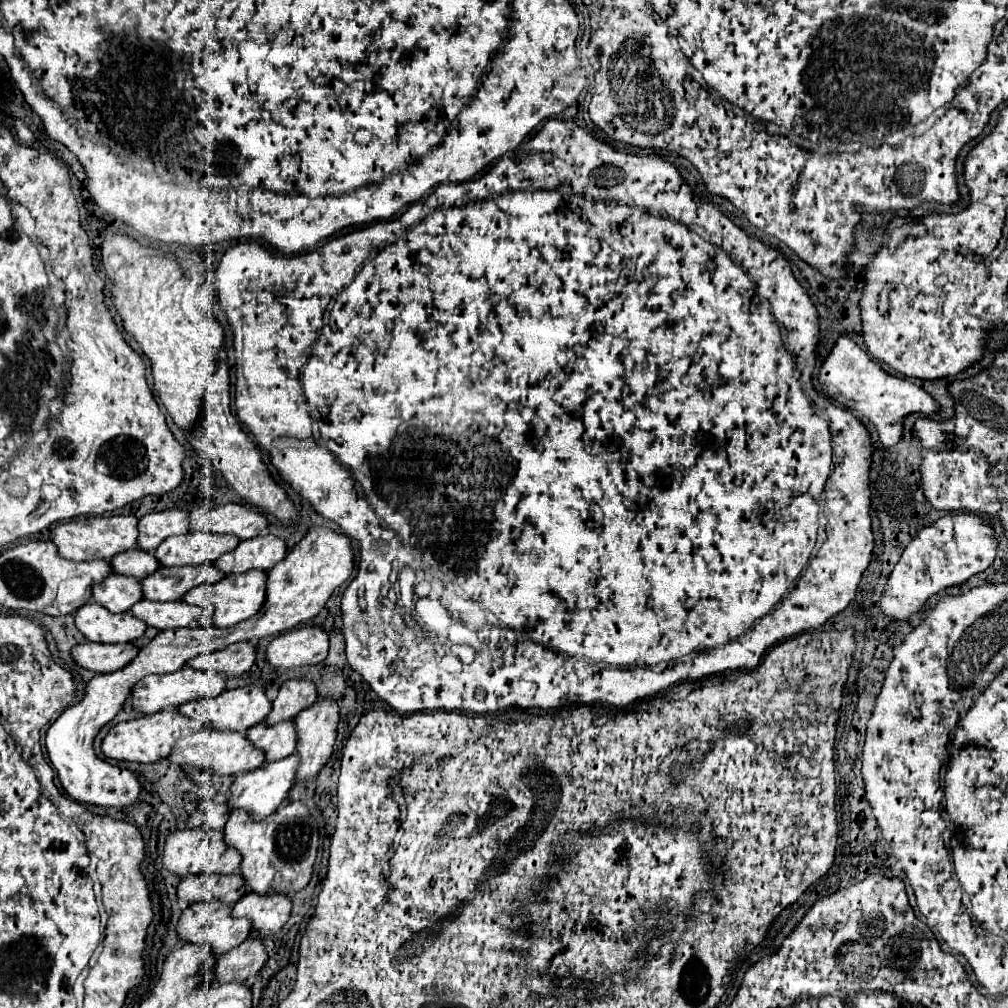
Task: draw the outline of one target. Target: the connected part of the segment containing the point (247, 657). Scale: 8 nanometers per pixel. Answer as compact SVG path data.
M250 641L232 643L226 649L214 651L210 655L198 655L188 661L192 669L200 671L212 671L212 673L224 673L228 677L240 677L244 675L256 659L256 647Z

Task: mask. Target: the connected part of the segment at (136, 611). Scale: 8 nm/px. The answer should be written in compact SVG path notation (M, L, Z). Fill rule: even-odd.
M138 601L132 609L132 615L146 621L150 627L156 629L178 629L178 627L190 627L196 623L198 617L206 615L202 607L186 605L184 601L172 601L172 603L160 603L160 601Z

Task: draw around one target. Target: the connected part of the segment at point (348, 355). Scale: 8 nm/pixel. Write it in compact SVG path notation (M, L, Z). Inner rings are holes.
M548 119L548 121L546 121L546 123L544 123L544 127L542 127L542 129L540 129L540 131L538 131L538 133L536 133L536 135L534 135L534 137L532 137L532 139L530 139L530 141L528 141L528 143L530 143L530 145L526 145L526 147L528 147L528 149L526 149L526 153L538 153L538 151L540 151L540 155L526 155L526 157L524 157L524 187L522 187L522 189L516 189L516 191L508 191L508 183L504 183L504 181L502 181L502 183L498 183L498 187L500 187L500 193L498 193L498 195L494 195L494 199L478 199L478 197L474 197L474 195L472 195L472 193L474 193L474 191L472 191L472 189L468 189L468 183L466 183L466 185L464 185L464 183L458 183L458 185L438 185L438 187L436 187L436 189L434 189L434 191L432 191L432 193L430 193L430 195L428 195L428 197L426 197L426 199L422 199L422 203L414 203L414 207L410 207L410 209L408 209L408 211L406 211L406 213L402 213L402 215L400 215L400 217L396 217L396 219L390 219L390 221L386 221L386 223L374 223L374 225L366 225L366 227L362 227L362 229L356 229L356 231L350 231L350 233L344 233L344 235L338 235L338 237L334 237L334 239L330 239L330 241L328 241L328 243L324 243L324 245L320 245L320 247L318 247L318 249L314 249L314 251L308 251L308 253L302 253L302 255L294 255L294 257L286 257L286 255L278 255L278 253L276 253L276 251L270 251L270 249L264 249L264 247L262 247L262 245L260 245L260 243L236 243L236 245L234 245L234 247L230 247L230 249L228 249L228 251L226 251L226 253L224 253L224 257L222 257L222 261L220 261L220 265L218 265L218 269L216 269L216 273L214 273L214 283L212 283L212 287L214 287L214 291L216 291L216 297L218 297L218 305L220 305L220 307L222 307L222 311L224 311L224 313L226 313L226 319L228 319L228 323L230 323L230 327L232 327L232 331L234 331L234 351L236 351L236 413L238 413L238 419L240 419L240 421L242 421L242 423L244 423L244 425L246 425L246 427L248 427L248 431L250 431L250 433L252 433L252 435L254 435L254 439L256 439L256 441L258 441L258 443L260 443L260 445L262 445L262 447L264 447L264 449L266 449L266 451L270 451L270 455L272 455L272 465L274 465L274 467L276 467L276 469L278 469L278 471L280 471L280 475L282 475L282 477L284 477L284 479L286 479L286 481L288 481L288 483L290 483L290 485L292 485L292 489L294 489L294 491L296 491L296 493L300 493L300 495L302 495L302 497L304 497L304 499L308 499L308 501L310 501L310 503L312 503L312 507L314 507L314 509L316 509L316 511L318 511L318 513L320 513L320 515L322 515L322 517L326 517L326 519L330 519L330 521L334 521L334 523L338 523L338 525L340 525L340 531L342 531L342 533L344 533L344 535L348 535L348 537L350 537L350 539L358 539L358 541L360 541L360 565L358 565L358 575L356 575L356 577L354 577L354 581L352 581L352 583L350 583L350 585L348 585L348 587L346 587L346 591L344 591L344 595L342 595L342 607L340 607L340 609L342 609L342 633L344 633L344 637L346 637L346 657L348 657L348 663L350 663L350 667L352 667L352 669L354 669L354 671L356 671L356 673L360 673L360 675L362 675L362 679L364 679L364 681L366 681L366 683L368 683L368 685L370 685L370 687L372 687L372 689L374 689L374 693L376 693L376 695L378 695L378 697L380 697L380 699L384 699L384 701L386 701L386 703L388 703L388 705L390 705L390 707L392 707L392 709L394 709L394 711L398 711L398 713L400 713L400 715L410 715L410 713L416 713L416 711L434 711L434 709L444 709L444 711L466 711L466 713L475 713L475 714L476 714L476 713L477 713L477 714L485 714L485 713L495 713L495 712L498 712L498 711L502 711L502 709L512 709L512 707L520 707L520 709L532 709L532 707L540 707L540 709L554 709L554 707L570 707L570 705L586 705L586 703L592 703L592 701L604 701L604 703L612 703L612 705L618 705L618 707L624 707L624 705L628 705L628 703L632 703L632 701L636 701L636 699L644 699L644 697L648 697L648 695L654 695L654 693L658 693L658 691L660 691L660 689L664 689L664 687L670 687L670 685L674 685L674 683L676 683L676 681L684 681L684 679L700 679L700 677L708 677L708 675L714 675L714 673L722 673L722 671L734 671L734 669L754 669L754 667L756 667L756 665L758 665L758 663L760 663L760 659L762 659L762 655L764 655L764 653L766 653L766 651L768 651L768 649L770 649L770 647L772 647L772 645L774 645L774 643L778 643L778 641L784 641L784 639L790 639L790 637L794 637L794 635L800 635L800 633L804 633L804 631L810 631L810 629L818 629L818 627L820 627L820 625L824 625L824 623L826 623L826 621L828 621L828 619L830 619L830 617L834 617L834 615L836 615L836 613L840 613L840 611L844 611L844 609L846 609L846 607L848 607L848 605L850 605L850 601L852 601L852 599L854 599L854 595L856 595L856 589L858 589L858 583L860 583L860 579L862 579L862 573L864 573L864 571L866 571L866 567L868 567L868 563L870 563L870 561L872 561L872 549L874 549L874 537L872 537L872 521L870 521L870 481L868 481L868 475L870 475L870 459L872 459L872 451L874 451L874 447L872 447L872 441L870 441L870 433L868 433L868 429L866 429L866 427L864 427L864 425L862 425L862 423L860 423L860 421L858 421L858 419L856 419L856 417L854 417L854 415L852 415L852 413L850 413L850 411L846 411L846 409L842 409L842 407L836 407L836 405L834 405L834 403L830 403L830 401L828 401L828 399L826 399L826 401L824 401L824 403L818 403L818 405L820 405L820 411L822 411L822 413L824 413L824 417L826 417L826 421L828 421L828 423L826 423L826 421L824 421L824 419L822 419L822 417L818 417L818 415L816 415L816 413L814 413L814 409L812 409L812 403L810 403L810 401L808 401L808 397L806 397L806 395L804 395L804 391L802 391L802 387L798 387L798 377L796 377L796 371L794 371L794 363L790 363L790 359L792 359L792 355L790 355L790 353L788 353L788 351L786 351L786 347L784 347L784 341L782 341L782 333L784 333L784 335L786 335L786 341L788 341L788 347L790 347L790 349L792 349L792 351L794 351L794 353L796 353L796 359L816 359L816 349L818 349L818 339L820 339L820 335L818 335L818 333L820 333L820 327L818 327L818 311L816 311L816 307L814 307L814 303L812 303L812 301L810 301L810 297L808 297L808 293L806 293L806 291L804 291L804 289L802 289L802 287L800 287L800 283L798 283L798 281L796 281L796 277L794 277L794 273L792 273L792 269L790 269L790 265L788 265L788 261L786 261L786 259L784 259L784 257L782 257L782 255L780 255L780 253L778 253L778 251L776 251L776 249L772 249L772 247L768 247L768 245L764 245L764 243L762 243L762 241L760 241L760 239L754 239L754 237L748 237L748 235L746 235L746 233L744 233L744 231L742 231L742 229L740 229L740 227L738 227L738 225L734 225L734 223L732 223L732 221L730 221L730 219L728 219L728 217L726 217L726 215L724 215L724 213L720 213L720 211L718 211L718 209L714 209L714 207L712 207L712 209L708 209L708 207L698 207L698 205L696 205L696 203L694 203L694 195L692 195L692 191L690 191L690 187L688 187L688 185L686 185L686 181L684 181L684 179L682 179L682 175L680 175L680 173L678 173L678 169L676 169L676 167L674 167L674 163L672 163L672 161L666 161L666 159L662 159L662 157L658 157L658 155L654 155L654 157L648 157L648 155L644 155L644 157L640 157L640 155L628 155L628 153L620 153L620 151L616 151L616 149L612 149L612 147L610 147L610 145L608 145L608 143L604 143L604 141L598 141L598 139L596 139L596 137L592 137L592 135L588 135L588 133L586 133L586 131L582 131L582 129L580 129L580 127L578 127L578 125L576 125L576 123L574 123L574 121L560 121L560 119ZM332 297L336 297L336 299L334 299L334 307L332 307L332 311L330 311L330 319L328 319L328 323L326 323L326 325L324 325L324 327L322 327L322 317L324 317L324 311L326 311L326 307L328 307L328 303L330 303L330 301L332 301ZM308 403L310 403L310 415L314 415L314 419L318 419L318 427L320 427L320 437L322 437L322 441L324 441L324 443L326 443L326 447L328 447L328 449L330 449L330 451L332 451L332 455L330 455L330 451L326 451L326 447L322 447L322 445L314 445L314 447L292 447L292 445L288 445L288 443L286 443L286 439L312 439L312 419L310 419L310 415L308 415L308 408L309 408L309 404L308 404ZM354 479L356 479L356 481L358 481L358 483L360 483L360 487L362 487L362 491L364 491L364 493L359 493L359 492L358 492L358 491L356 491L356 487L354 487ZM424 563L430 563L430 569L428 569L428 567L426 567L426 571L422 571L422 573L428 573L428 571L430 571L430 573L434 573L434 579L442 579L442 581L444 581L444 575L446 575L446 581L448 581L448 583L452 583L452 585L454 585L454 587L456 587L456 589L460 589L460 591L464 591L464 593L466 593L466 595L468 595L468 597L470 597L470 599L474 599L474 601L476 601L476 603L474 603L474 601L468 601L468 599L460 599L460 619L454 619L454 621L452 621L452 617L448 617L448 611L444 611L444 617L442 617L442 619L444 619L444 621L442 621L442 623L444 623L444 625L438 625L438 633L440 633L440 635L442 635L442 637L444 637L444 641L446 641L446 643L448 643L448 647L452 647L452 649L454 649L454 653L456 653L456 657L458 657L458 659L454 659L454 661L452 661L452 659L448 659L448 663L446 663L446 669L448 669L448 671L460 671L460 669L462 669L462 671L460 671L460 673L448 673L448 671L444 671L444 669L442 669L442 667L440 667L440 663L442 663L442 657L440 657L440 653L438 653L438 649L436 649L436 645L434 645L434 639L432 639L432 637L430 637L430 635L428 635L428 631L426 631L426 629L424 629L424 627L422 627L422 625L420 625L420 623L418 623L418 621L416 621L416 615L414 615L414 613L412 613L412 611L410 611L410 609L408 609L408 607L414 607L414 595L416 595L416 597L420 597L420 601L418 601L418 603L416 603L416 613L418 613L418 615L422 615L422 617L424 617L424 615L426 615L426 619L428 619L428 617L430 617L430 613L432 613L432 617L430 617L430 619L434 619L434 617L440 617L440 615L438 615L438 613L436 613L436 615L434 615L434 603L430 603L430 605L428 605L428 603L424 603L424 599L426 599L426 597L428 597L428 595L430 595L430 591L432 591L432 585L430 585L430 583L428 583L428 581L418 581L418 571L420 571L420 565L424 565ZM799 577L800 577L800 581L798 581L798 585L796 585L796 587L794 587L794 591L790 591L790 595L788 595L788 597L786 597L786 599L784 599L784 601L782 601L782 603L780 603L780 605L778 605L778 607L776 607L776 609L772 609L772 607L774 607L774 605L776 605L776 603L778 603L778 601L780 601L780 599L782 599L782 595L784 595L784 593L786 593L786 589L789 589L789 588L790 588L790 586L794 586L794 584L795 584L795 582L796 582L796 581L797 581L797 579L798 579L798 578L799 578ZM521 633L527 633L527 641L524 641L524 643L517 643L517 642L518 642L518 641L517 641L517 639L518 639L518 638L519 638L519 634L521 634ZM510 646L513 646L513 647L514 647L514 648L515 648L515 646L516 646L516 655L514 655L514 657L511 657L511 664L508 664L508 665L494 665L494 661L496 661L496 663L504 663L504 651L506 651L506 649L508 649L508 647L510 647ZM472 663L474 663L474 671L466 671L466 669L464 669L464 667L462 667L462 665L472 665Z

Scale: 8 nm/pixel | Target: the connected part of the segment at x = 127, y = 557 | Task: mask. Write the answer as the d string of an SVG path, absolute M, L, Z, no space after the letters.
M142 549L124 551L124 553L114 555L114 559L112 559L114 573L130 575L136 579L144 579L144 577L152 575L158 567L160 567L160 563L156 561L156 557L148 551L142 551Z

